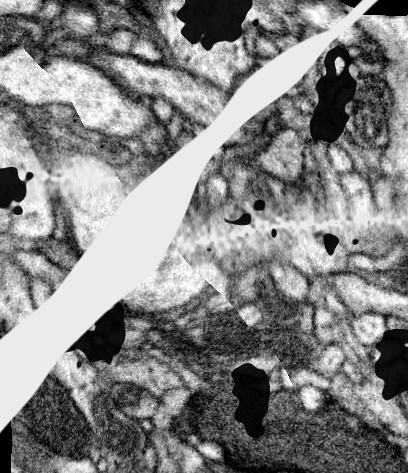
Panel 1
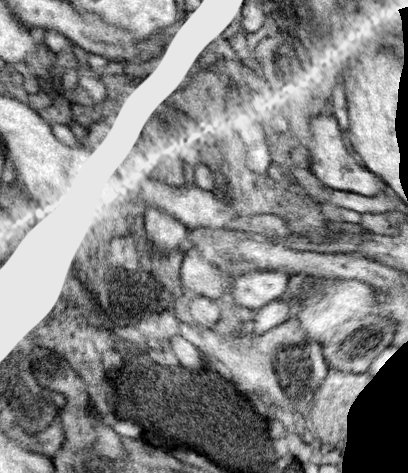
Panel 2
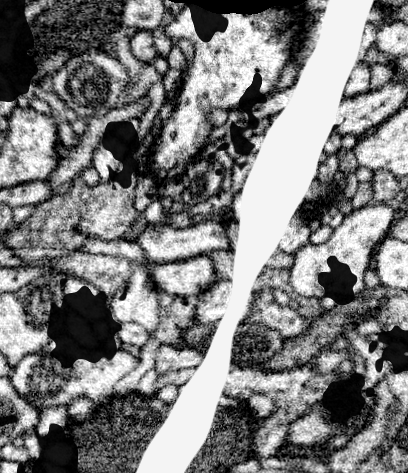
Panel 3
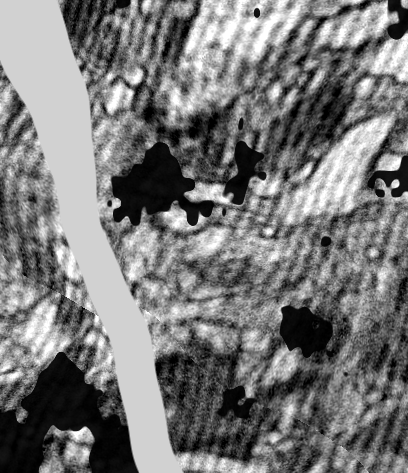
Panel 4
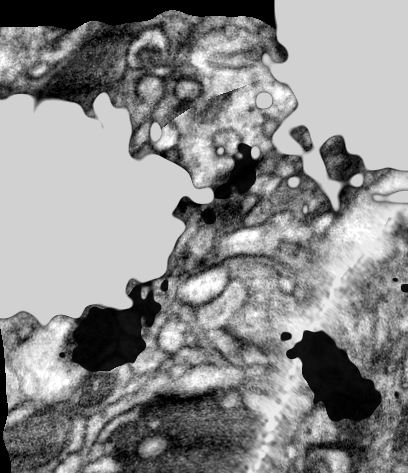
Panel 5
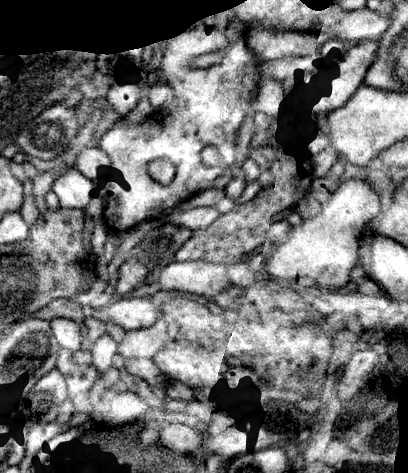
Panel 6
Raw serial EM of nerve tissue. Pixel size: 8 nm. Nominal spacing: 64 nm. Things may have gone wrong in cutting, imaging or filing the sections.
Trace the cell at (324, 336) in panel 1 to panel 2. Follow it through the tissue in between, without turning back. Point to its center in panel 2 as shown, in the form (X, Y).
(181, 308)

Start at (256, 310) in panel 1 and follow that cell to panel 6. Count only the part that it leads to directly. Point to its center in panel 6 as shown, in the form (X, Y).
(144, 343)

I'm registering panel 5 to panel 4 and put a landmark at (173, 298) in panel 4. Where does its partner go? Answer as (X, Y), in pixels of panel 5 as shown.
(218, 363)

